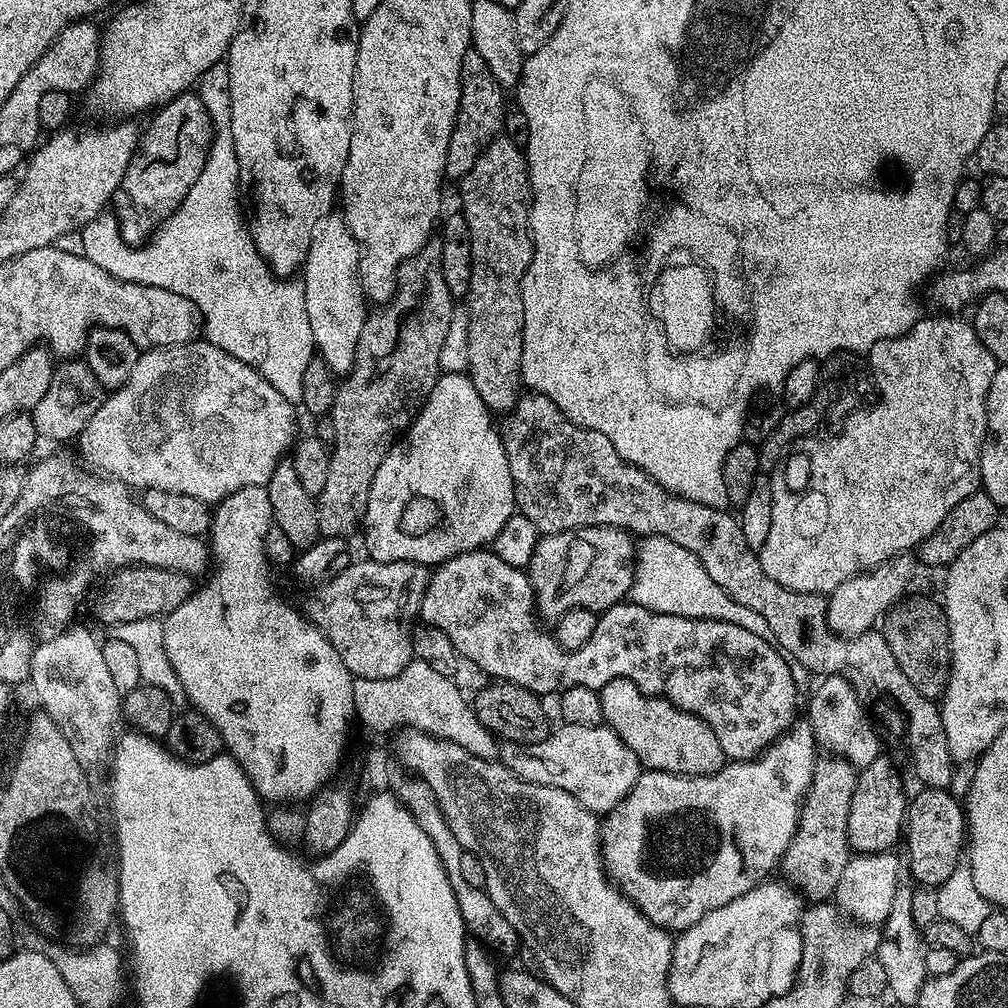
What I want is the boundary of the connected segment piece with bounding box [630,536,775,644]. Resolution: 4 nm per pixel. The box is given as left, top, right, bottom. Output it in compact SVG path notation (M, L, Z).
M645 536L639 541L634 557L634 575L632 577L631 603L642 606L651 612L685 616L691 620L721 620L734 626L742 626L742 630L750 630L750 634L758 634L766 642L775 643L770 625L762 614L754 614L750 606L742 606L742 602L734 602L710 574L698 562L698 558L686 550L686 546L678 546L665 536Z

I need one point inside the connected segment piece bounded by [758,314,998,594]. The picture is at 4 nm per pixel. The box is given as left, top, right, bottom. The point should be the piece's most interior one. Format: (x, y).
(882, 488)

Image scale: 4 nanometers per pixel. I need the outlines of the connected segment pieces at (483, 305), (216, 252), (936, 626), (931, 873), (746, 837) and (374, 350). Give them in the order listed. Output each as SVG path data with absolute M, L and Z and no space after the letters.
M501 134L495 140L491 140L486 150L474 162L474 166L464 176L462 187L464 187L464 205L462 211L466 222L470 226L470 246L472 247L472 273L470 274L470 290L466 297L468 303L468 368L467 375L472 377L474 390L478 390L478 398L487 406L493 414L507 414L515 408L522 395L522 377L520 367L522 366L522 330L524 329L524 307L522 306L522 294L520 283L524 281L526 270L532 261L532 234L528 230L528 210L530 207L530 189L528 186L528 162L525 153L512 140L507 140L507 135Z
M227 63L210 66L210 70L200 75L198 95L202 106L206 106L206 114L210 114L214 135L208 157L202 166L202 174L198 174L198 182L190 186L178 210L174 210L174 214L164 220L147 242L133 248L122 238L115 215L105 210L80 229L78 239L84 247L81 248L82 254L94 265L102 266L102 270L114 278L131 284L170 290L186 298L202 317L202 336L207 343L218 346L238 362L260 372L262 378L266 378L266 382L270 382L270 386L282 394L282 398L299 402L302 398L302 377L306 375L307 364L314 358L316 343L314 334L310 334L310 318L306 318L303 287L291 279L273 276L268 263L254 246L245 217L240 217L242 173L234 150L234 134L230 130L232 107Z
M911 596L901 599L888 609L886 613L888 625L883 625L882 631L890 646L890 654L894 654L898 666L902 666L902 674L910 678L914 690L918 690L918 694L922 694L927 700L939 701L948 685L948 675L952 672L952 643L948 633L948 619L939 599L931 600L928 596Z
M923 788L918 795L911 797L908 811L906 813L906 840L908 836L908 860L906 860L906 867L912 871L913 881L917 885L923 886L925 888L939 888L942 882L946 882L946 878L950 878L950 874L954 874L954 870L956 869L957 864L961 863L962 856L960 856L960 851L965 851L966 848L966 812L962 807L961 801L960 804L958 801L952 797L953 793L946 788Z
M800 718L756 759L725 763L715 776L679 776L673 772L641 771L638 782L634 782L630 794L626 794L626 798L622 798L622 802L618 802L618 806L614 806L614 810L606 813L600 825L600 854L604 857L604 870L608 873L609 880L624 893L625 898L631 900L632 905L649 922L658 928L667 928L673 934L682 933L690 926L694 926L702 917L710 914L710 910L718 910L722 906L726 906L726 902L734 902L734 898L745 896L753 886L761 883L767 877L764 875L775 864L777 867L783 861L784 851L790 846L790 842L794 838L794 830L798 826L800 806L804 802L804 796L812 781L817 755L818 745L812 728L808 725L807 719Z
M433 238L428 241L428 245L425 248L418 250L418 254L414 254L400 267L400 274L396 281L396 293L392 296L391 300L375 309L376 316L369 315L365 319L364 334L360 337L360 341L356 347L356 361L354 362L354 366L351 372L343 377L342 383L336 389L336 401L330 413L335 431L335 440L330 447L330 471L326 473L326 486L316 502L321 537L342 536L348 538L351 537L350 534L355 528L357 531L363 525L366 506L370 498L370 486L374 482L374 474L378 474L378 466L382 466L382 458L386 458L386 454L392 449L392 445L400 439L403 433L407 432L412 421L420 413L420 408L426 402L430 390L434 390L436 380L442 375L440 355L446 342L446 330L454 327L454 321L452 321L452 304L454 304L454 297L450 294L450 290L446 290L446 278L442 278L442 246L440 245L439 239Z

